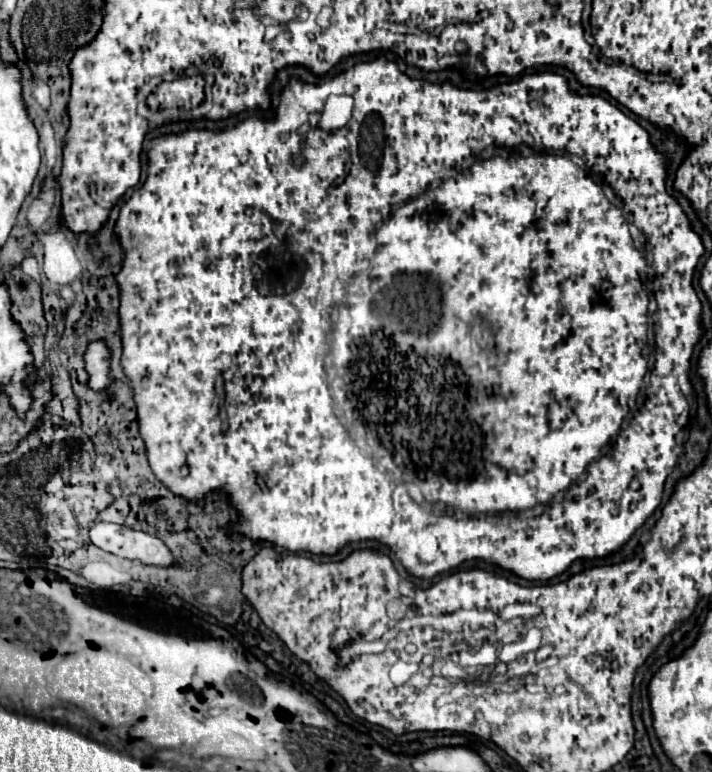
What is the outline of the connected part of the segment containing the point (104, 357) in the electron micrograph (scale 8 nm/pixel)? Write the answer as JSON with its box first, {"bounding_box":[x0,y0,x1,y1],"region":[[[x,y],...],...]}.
{"bounding_box":[84,340,110,390],"region":[[[102,340],[92,342],[84,354],[86,360],[86,372],[90,374],[90,388],[92,390],[106,390],[110,386],[108,366],[110,366],[110,352]]]}

